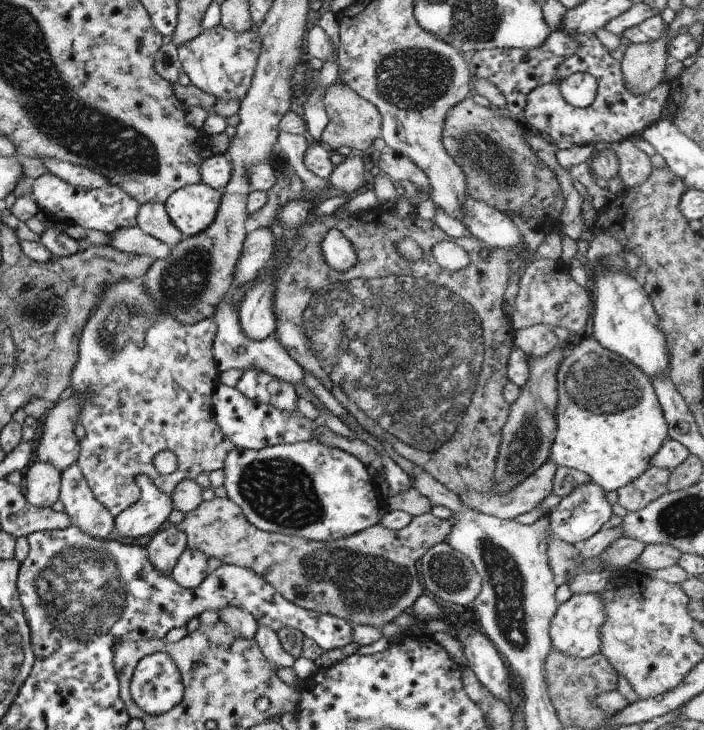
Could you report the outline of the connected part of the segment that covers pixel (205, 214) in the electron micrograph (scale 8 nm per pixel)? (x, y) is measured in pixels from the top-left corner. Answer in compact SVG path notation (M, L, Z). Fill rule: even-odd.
M192 183L175 190L163 207L182 237L191 237L213 222L221 196L221 191L213 190L207 184Z

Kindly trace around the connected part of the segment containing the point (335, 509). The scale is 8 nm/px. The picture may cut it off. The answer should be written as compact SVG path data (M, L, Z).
M314 440L295 444L280 443L262 450L234 447L225 456L221 470L226 498L241 510L249 524L261 531L320 542L338 540L378 524L381 516L388 512L386 497L374 488L365 465L347 452L329 448Z

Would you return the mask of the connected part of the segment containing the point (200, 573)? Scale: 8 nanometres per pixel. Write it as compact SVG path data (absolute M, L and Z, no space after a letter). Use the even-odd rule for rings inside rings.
M183 550L171 570L170 578L180 588L196 588L207 577L207 559L199 550Z

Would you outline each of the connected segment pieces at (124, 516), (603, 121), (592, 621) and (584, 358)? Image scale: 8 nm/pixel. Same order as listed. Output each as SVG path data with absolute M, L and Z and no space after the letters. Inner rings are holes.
M138 479L140 496L134 505L114 517L114 528L121 538L139 538L155 532L171 514L171 498L149 480Z
M593 33L573 35L572 40L579 42L581 46L577 46L574 54L564 59L562 62L564 68L557 70L556 78L562 78L565 73L567 75L576 72L589 73L597 81L597 94L593 103L584 109L574 108L565 103L555 83L548 83L536 87L527 94L526 104L519 120L541 135L545 134L545 138L549 136L558 149L567 149L573 145L594 146L598 142L611 145L641 134L644 129L659 122L661 109L664 108L670 94L670 81L662 80L644 94L632 94L624 86L620 62L611 58L608 50Z
M573 593L570 598L557 607L555 616L550 620L549 636L552 647L560 650L561 653L571 655L572 657L587 658L600 650L600 626L605 622L604 602L602 598L595 593Z
M592 336L568 345L555 373L557 404L556 429L548 458L557 467L585 473L606 493L635 480L650 466L650 458L668 438L667 425L648 376L632 362L599 346Z

